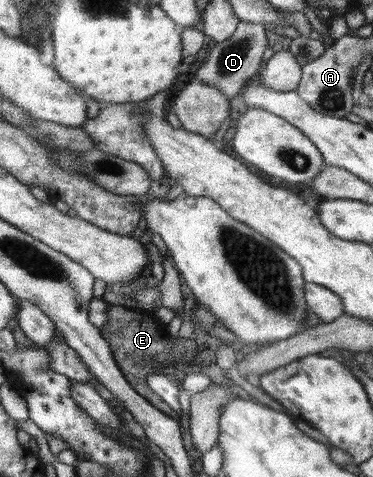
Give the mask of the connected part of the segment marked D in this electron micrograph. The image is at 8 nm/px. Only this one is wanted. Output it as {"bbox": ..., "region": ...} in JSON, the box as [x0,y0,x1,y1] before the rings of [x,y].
{"bbox":[195,21,268,100],"region":[[[239,21],[234,35],[223,42],[219,42],[216,47],[210,51],[209,58],[202,62],[195,74],[195,79],[201,83],[219,89],[223,95],[230,100],[239,95],[239,92],[245,86],[245,83],[255,76],[261,70],[263,63],[263,54],[268,46],[266,29],[262,24],[251,24]]]}

